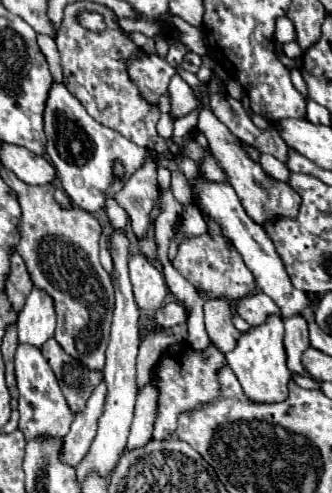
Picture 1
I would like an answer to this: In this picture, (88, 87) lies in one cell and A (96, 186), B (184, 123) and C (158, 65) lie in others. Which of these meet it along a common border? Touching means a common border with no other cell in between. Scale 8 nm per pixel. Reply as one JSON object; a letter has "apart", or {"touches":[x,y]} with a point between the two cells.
{"A":{"touches":[99,121]},"B":{"touches":[175,141]},"C":{"touches":[136,83]}}

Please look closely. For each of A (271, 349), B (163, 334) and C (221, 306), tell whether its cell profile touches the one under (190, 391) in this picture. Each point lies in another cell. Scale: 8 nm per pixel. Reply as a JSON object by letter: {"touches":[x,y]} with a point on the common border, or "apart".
{"A":{"touches":[226,359]},"B":{"touches":[165,349]},"C":{"touches":[218,347]}}

